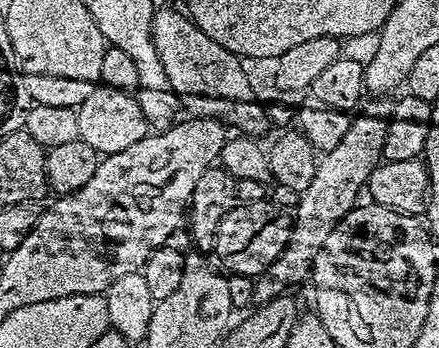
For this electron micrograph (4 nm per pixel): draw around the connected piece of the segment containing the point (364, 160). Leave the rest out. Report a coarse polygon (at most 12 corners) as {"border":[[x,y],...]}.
{"border":[[388,100],[319,155],[290,240],[255,279],[267,306],[309,281],[330,232],[381,165]]}

